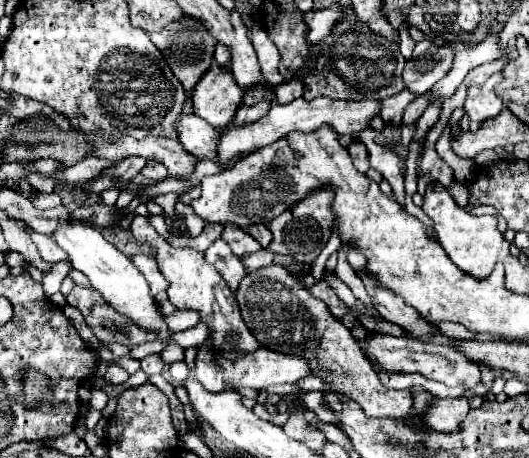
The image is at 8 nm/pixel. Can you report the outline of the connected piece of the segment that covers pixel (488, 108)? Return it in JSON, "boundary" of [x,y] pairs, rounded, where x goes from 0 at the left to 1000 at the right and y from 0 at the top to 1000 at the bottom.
{"boundary":[[[938,159],[915,186],[900,186],[900,190],[885,194],[885,212],[881,212],[877,238],[888,251],[892,277],[900,277],[900,286],[911,277],[915,264],[934,260],[953,238],[949,216],[934,199],[945,177],[949,177],[949,159]]]}

